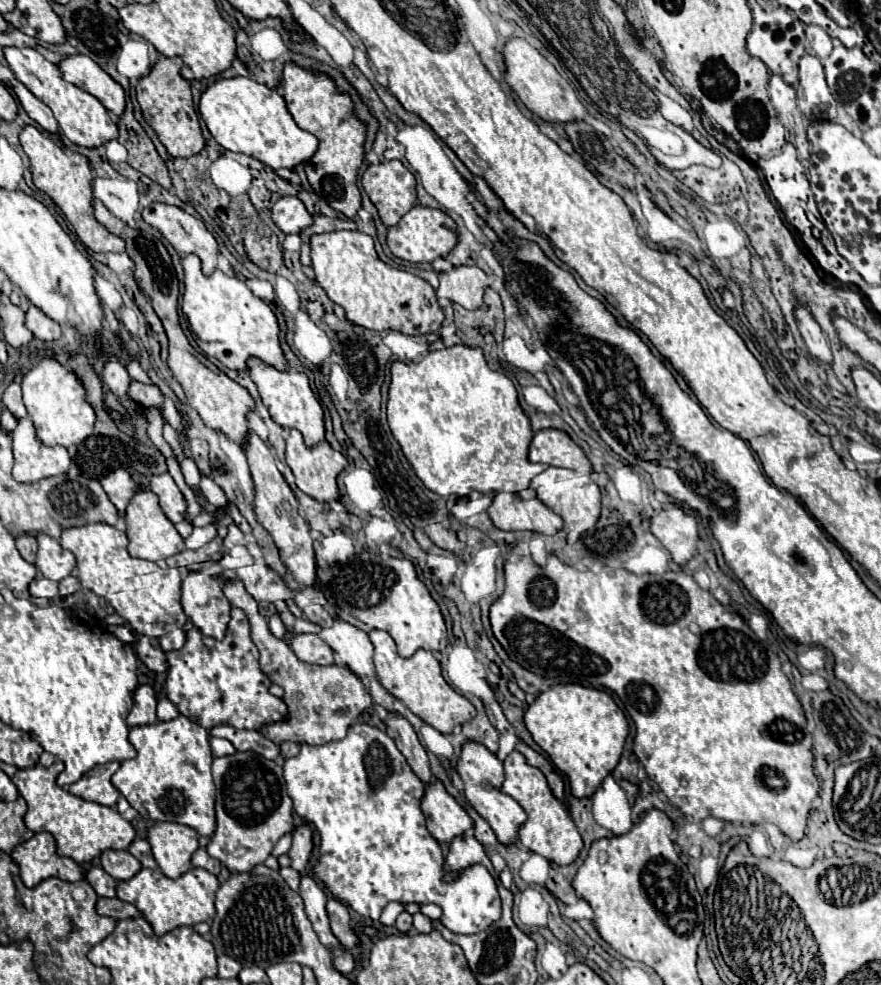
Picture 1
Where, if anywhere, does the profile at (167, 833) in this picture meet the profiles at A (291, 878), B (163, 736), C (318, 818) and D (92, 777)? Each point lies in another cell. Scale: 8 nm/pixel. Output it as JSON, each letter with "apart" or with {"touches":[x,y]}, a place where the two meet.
{"A":"apart","B":{"touches":[182,824]},"C":"apart","D":"apart"}

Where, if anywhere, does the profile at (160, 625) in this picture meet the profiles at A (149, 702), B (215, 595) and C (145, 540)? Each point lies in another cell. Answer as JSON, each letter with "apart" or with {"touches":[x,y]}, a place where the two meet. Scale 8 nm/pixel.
{"A":"apart","B":{"touches":[180,598]},"C":{"touches":[133,556]}}

